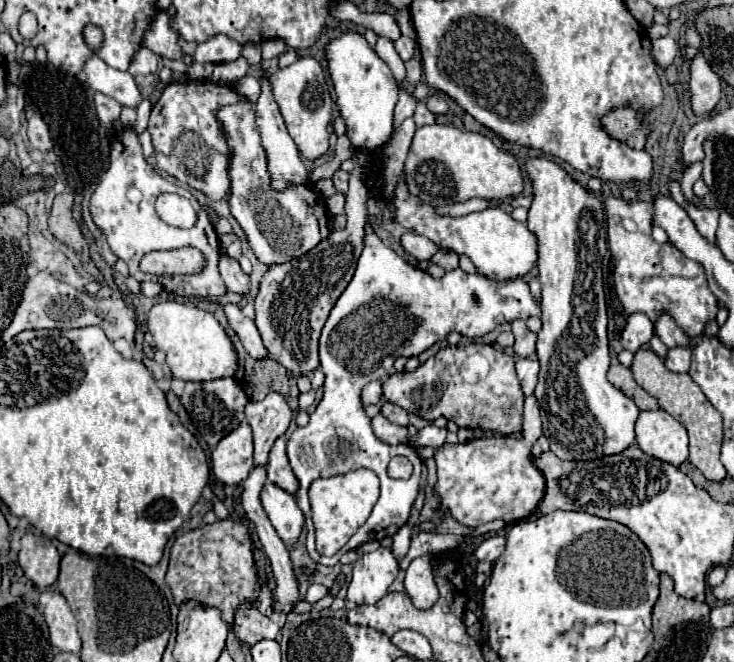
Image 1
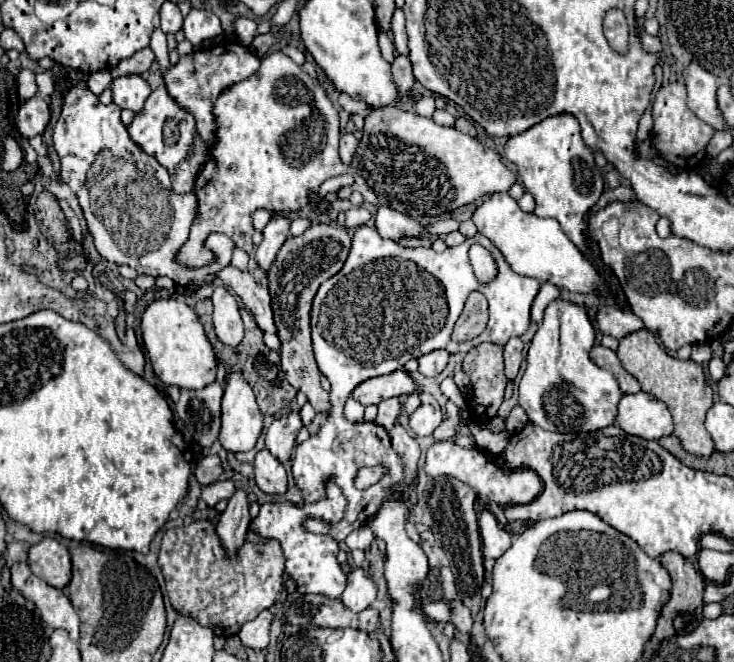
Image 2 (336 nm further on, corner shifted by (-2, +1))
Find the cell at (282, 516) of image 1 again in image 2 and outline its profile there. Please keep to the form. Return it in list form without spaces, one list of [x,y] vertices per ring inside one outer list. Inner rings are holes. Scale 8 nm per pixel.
[[[260,449],[256,453],[254,479],[264,493],[284,493],[286,491],[286,469],[268,449]]]

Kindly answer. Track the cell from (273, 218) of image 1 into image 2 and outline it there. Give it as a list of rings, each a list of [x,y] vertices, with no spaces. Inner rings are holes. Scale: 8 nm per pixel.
[[[232,41],[232,43],[216,45],[208,51],[192,51],[190,55],[182,55],[176,65],[170,65],[170,69],[166,73],[162,73],[162,81],[164,81],[170,97],[176,99],[176,103],[182,105],[182,109],[186,109],[188,113],[194,115],[198,135],[208,145],[212,145],[214,133],[216,133],[212,103],[226,87],[254,75],[258,71],[258,67],[260,67],[260,59],[248,47]]]

